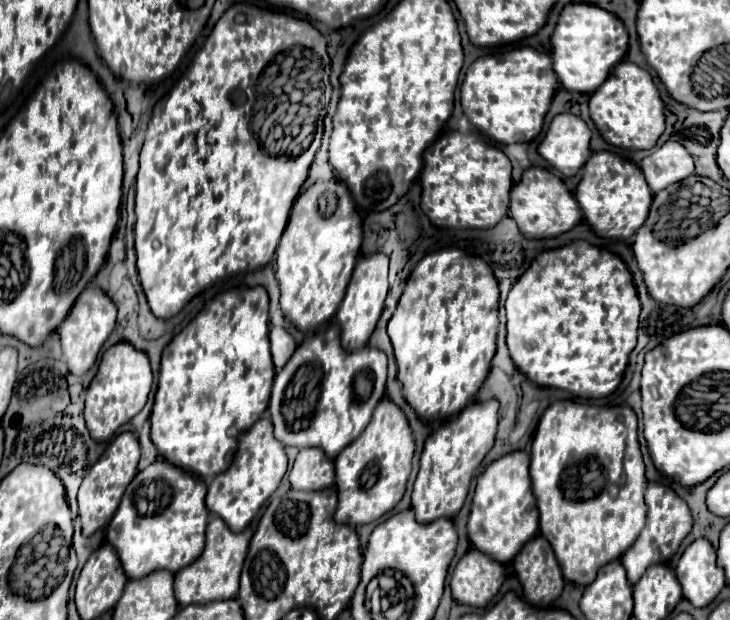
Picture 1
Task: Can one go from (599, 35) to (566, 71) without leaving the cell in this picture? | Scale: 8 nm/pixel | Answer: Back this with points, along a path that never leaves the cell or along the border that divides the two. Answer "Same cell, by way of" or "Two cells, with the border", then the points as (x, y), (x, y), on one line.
Same cell, by way of (573, 61), (563, 68)

